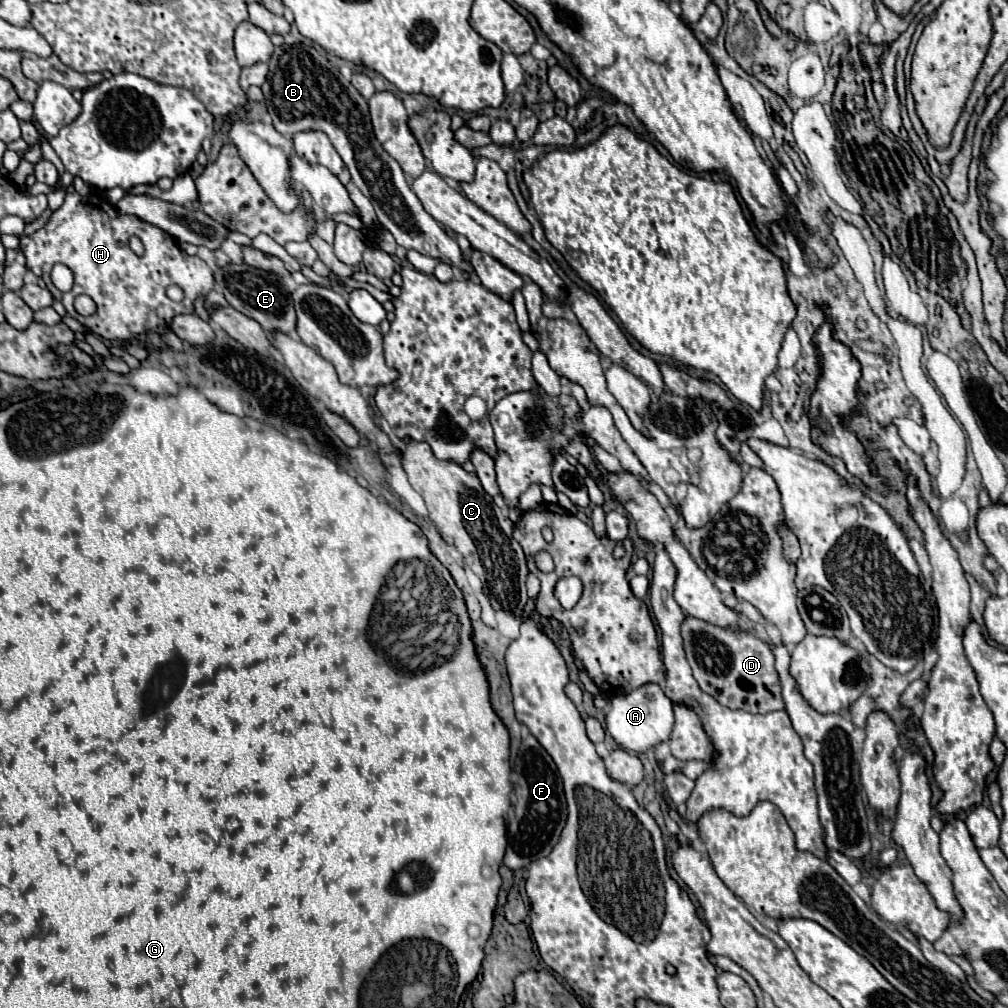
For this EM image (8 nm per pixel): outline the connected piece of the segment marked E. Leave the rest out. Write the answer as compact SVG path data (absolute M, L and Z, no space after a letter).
M228 264L228 266L216 268L214 278L224 298L228 300L228 304L234 306L238 312L254 318L264 330L282 330L286 334L294 332L296 314L294 314L288 284L282 276L260 270L260 268L252 268L248 264Z

